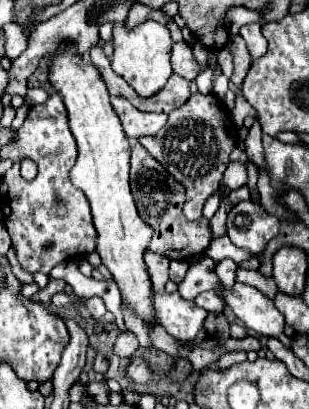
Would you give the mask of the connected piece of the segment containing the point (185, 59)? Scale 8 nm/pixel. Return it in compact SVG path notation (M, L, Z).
M177 42L173 44L173 54L171 54L171 66L173 66L173 72L187 78L187 80L195 80L199 70L201 70L201 64L195 60L191 48L187 42Z

